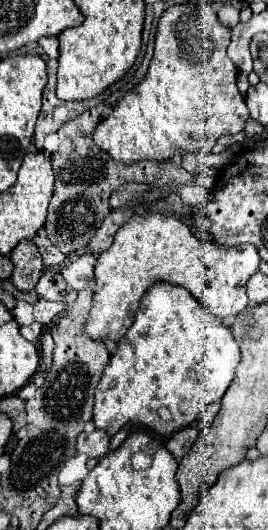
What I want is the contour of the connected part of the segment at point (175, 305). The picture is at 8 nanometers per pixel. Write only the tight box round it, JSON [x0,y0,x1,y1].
[95,282,239,436]

